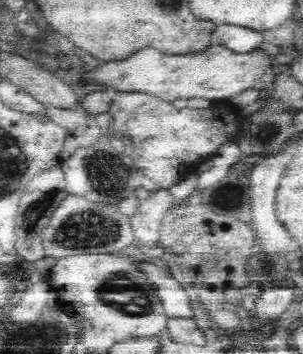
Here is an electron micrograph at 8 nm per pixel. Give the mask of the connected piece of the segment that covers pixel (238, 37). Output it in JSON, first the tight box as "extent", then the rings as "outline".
{"extent":[211,25,263,53],"outline":[[[220,25],[212,31],[211,43],[222,45],[236,53],[250,53],[263,42],[263,35],[258,31],[250,31],[246,27],[228,27]]]}

